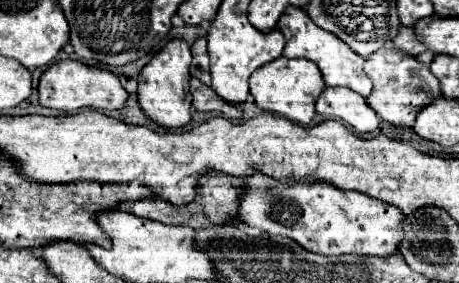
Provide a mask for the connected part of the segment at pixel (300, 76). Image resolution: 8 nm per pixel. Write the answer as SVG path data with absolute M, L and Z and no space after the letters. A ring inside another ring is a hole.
M281 56L257 68L249 78L249 88L255 98L255 104L261 110L275 112L297 124L307 126L315 116L315 102L317 96L325 90L325 82L321 80L321 72L317 72L317 66L309 64L309 60L285 60Z

